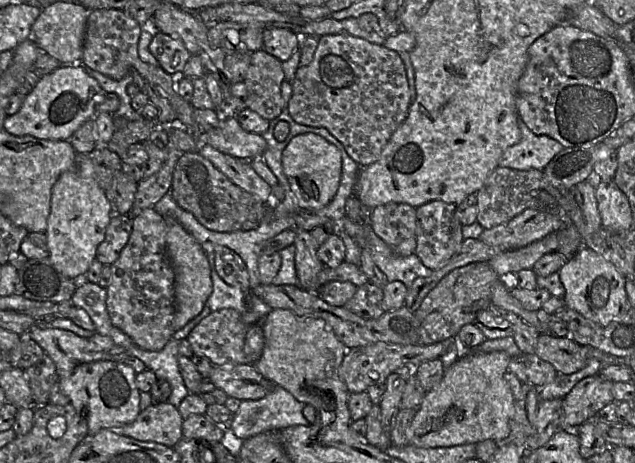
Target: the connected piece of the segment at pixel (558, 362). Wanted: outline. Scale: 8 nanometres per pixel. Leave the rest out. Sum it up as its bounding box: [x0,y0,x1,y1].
[534,334,587,374]

